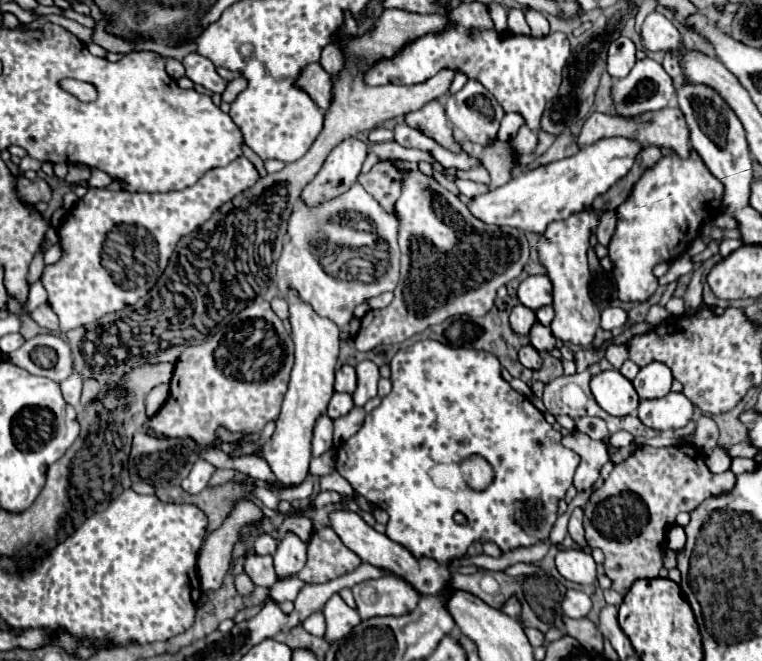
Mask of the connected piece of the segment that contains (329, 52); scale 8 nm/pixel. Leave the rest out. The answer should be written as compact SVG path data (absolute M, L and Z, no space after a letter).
M343 41L331 43L329 47L325 47L325 51L323 51L323 55L321 55L321 67L323 67L329 75L337 75L337 73L343 69L343 65L345 65L345 55L343 55L341 43L343 43Z

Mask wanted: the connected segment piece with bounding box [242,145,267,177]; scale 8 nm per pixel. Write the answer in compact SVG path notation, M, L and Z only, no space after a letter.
M246 145L242 146L242 151L243 151L243 156L249 159L249 161L253 163L253 165L255 166L255 168L257 169L261 177L264 177L265 175L267 175L267 171L264 167L264 162L257 154L255 154Z

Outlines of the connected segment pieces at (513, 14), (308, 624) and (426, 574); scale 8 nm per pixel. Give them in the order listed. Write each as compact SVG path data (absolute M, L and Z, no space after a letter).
M509 11L509 31L513 35L531 35L525 15L521 11Z
M321 611L309 615L305 621L303 621L304 629L317 637L323 637L325 635L325 617Z
M333 509L329 513L329 525L341 537L343 545L349 547L353 553L357 553L365 563L371 563L375 567L389 567L389 571L409 581L413 589L417 589L421 595L431 595L449 587L445 583L445 579L449 579L449 567L441 567L433 559L417 559L415 555L409 555L405 547L401 547L399 543L393 543L387 535L377 533L371 525L367 525L359 513L349 511L349 509Z

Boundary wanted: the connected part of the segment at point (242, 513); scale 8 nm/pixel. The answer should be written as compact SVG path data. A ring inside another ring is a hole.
M239 501L231 517L223 523L223 527L213 531L205 539L197 557L197 571L199 571L203 591L209 591L209 589L215 591L221 587L223 577L227 575L231 565L231 551L233 551L233 545L237 543L239 529L247 521L255 521L259 517L261 517L261 511L251 501Z

